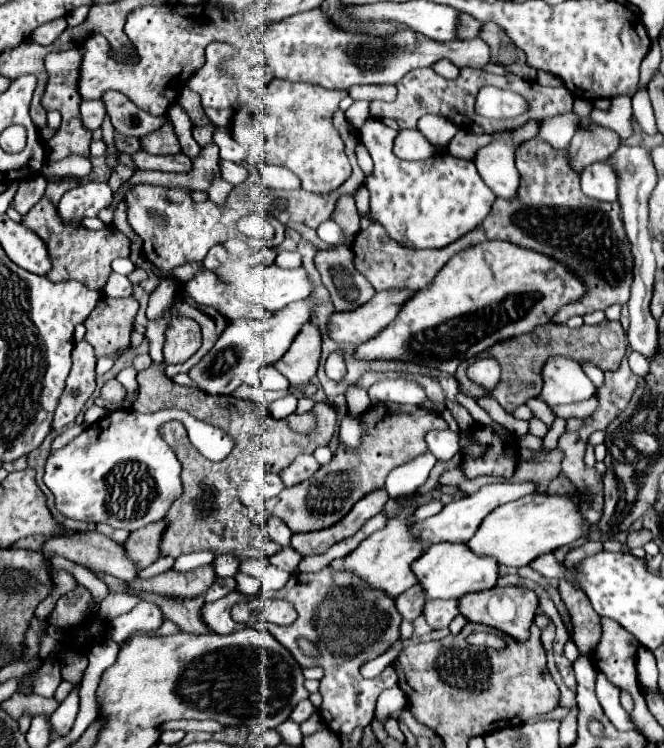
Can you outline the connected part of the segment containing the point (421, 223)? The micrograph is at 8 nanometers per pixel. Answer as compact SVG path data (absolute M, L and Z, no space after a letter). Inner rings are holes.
M372 117L366 119L360 135L374 159L374 171L366 179L370 211L374 213L374 221L400 245L412 249L446 247L468 231L474 231L490 213L496 197L486 187L472 161L452 157L450 153L440 153L426 161L402 161L392 153L398 131Z

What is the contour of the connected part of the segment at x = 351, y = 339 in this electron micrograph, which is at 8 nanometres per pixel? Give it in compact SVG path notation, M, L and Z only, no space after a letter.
M386 289L376 293L366 305L350 313L334 313L328 323L328 333L344 345L360 345L376 337L390 321L396 319L400 307L414 295L412 289Z

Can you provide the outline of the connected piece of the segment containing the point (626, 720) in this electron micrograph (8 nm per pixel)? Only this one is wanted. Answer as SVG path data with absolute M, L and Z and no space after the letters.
M596 671L596 695L614 727L618 727L620 731L636 731L634 723L630 721L630 713L626 713L620 705L620 689L616 689L602 671Z

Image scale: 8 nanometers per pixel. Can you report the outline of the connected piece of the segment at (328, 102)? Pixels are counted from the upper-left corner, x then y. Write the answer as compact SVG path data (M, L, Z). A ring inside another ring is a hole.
M272 81L266 89L260 93L262 97L254 103L248 103L246 107L240 107L232 119L232 137L248 151L246 163L258 165L262 161L272 165L288 167L292 173L296 173L302 181L302 189L312 193L330 193L338 189L348 177L350 177L350 163L344 153L344 143L338 135L338 131L332 125L332 115L338 109L340 99L344 99L346 91L328 91L316 85L302 85L302 83L290 83L290 81Z

